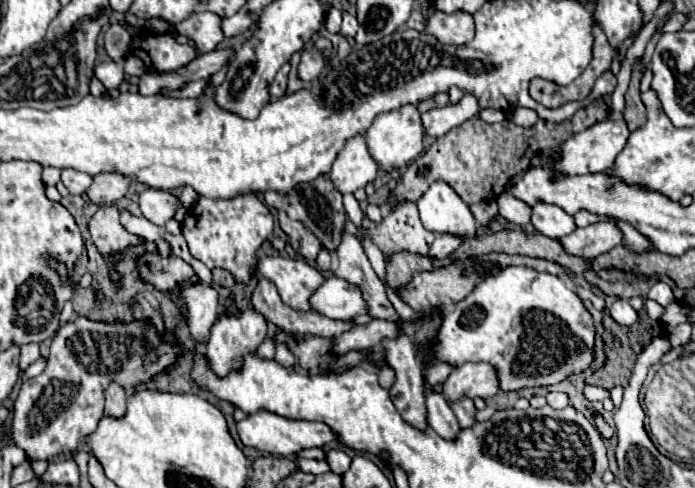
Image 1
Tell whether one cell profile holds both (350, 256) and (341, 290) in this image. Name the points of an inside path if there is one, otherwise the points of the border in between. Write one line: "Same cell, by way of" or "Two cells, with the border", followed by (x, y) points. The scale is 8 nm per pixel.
Two cells, with the border (333, 275), (359, 286), (359, 289), (363, 292), (364, 302), (367, 302), (368, 305), (367, 315)

